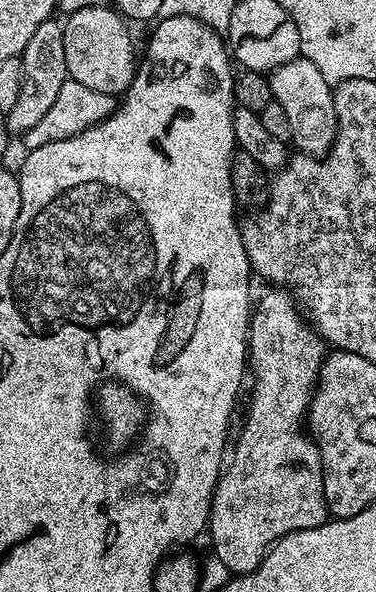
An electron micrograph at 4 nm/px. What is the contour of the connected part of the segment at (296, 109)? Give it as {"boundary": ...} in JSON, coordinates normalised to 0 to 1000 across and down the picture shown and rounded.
{"boundary":[[[801,93],[777,98],[766,106],[734,113],[715,125],[726,171],[755,181],[766,193],[766,208],[777,208],[777,240],[795,260],[816,265],[864,265],[888,245],[888,231],[899,226],[899,203],[888,179],[888,152],[840,106],[830,106]]]}

